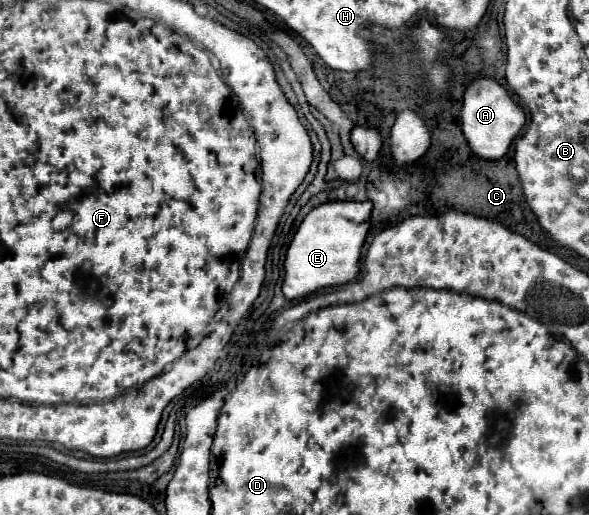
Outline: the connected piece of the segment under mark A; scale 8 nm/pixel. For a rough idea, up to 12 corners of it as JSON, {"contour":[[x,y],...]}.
{"contour":[[494,78],[462,98],[462,134],[472,152],[498,160],[526,122]]}

